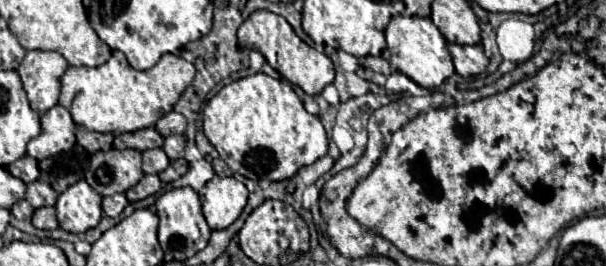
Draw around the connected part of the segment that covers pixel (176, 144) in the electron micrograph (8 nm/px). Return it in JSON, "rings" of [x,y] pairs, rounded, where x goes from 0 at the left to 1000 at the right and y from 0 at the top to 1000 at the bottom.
{"rings":[[[282,504],[272,519],[272,541],[269,541],[269,571],[276,579],[279,602],[292,602],[302,586],[302,556],[305,556],[305,511],[299,504]]]}

